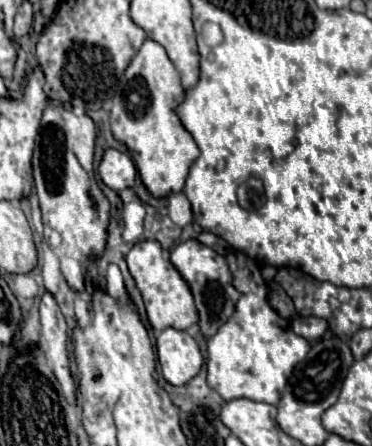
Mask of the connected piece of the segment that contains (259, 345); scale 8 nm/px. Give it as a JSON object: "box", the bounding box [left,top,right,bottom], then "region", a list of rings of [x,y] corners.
{"box":[207,251,309,405],"region":[[[231,251],[227,263],[235,279],[233,285],[241,291],[241,299],[233,317],[207,341],[207,385],[217,391],[223,401],[245,397],[277,405],[289,373],[293,373],[295,365],[305,359],[309,343],[303,337],[297,337],[293,329],[289,329],[289,321],[281,319],[269,305],[267,283],[261,277],[259,267],[255,267],[247,255]]]}

